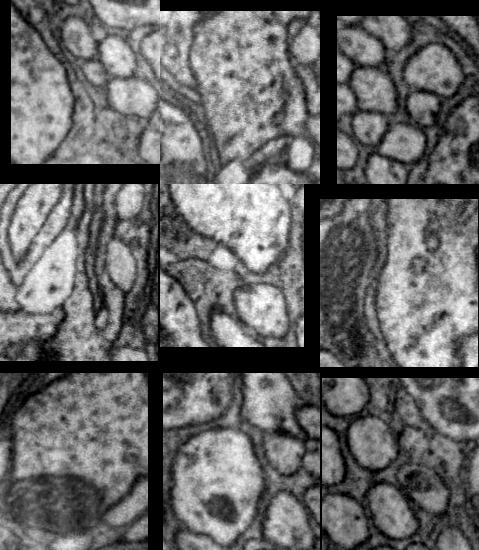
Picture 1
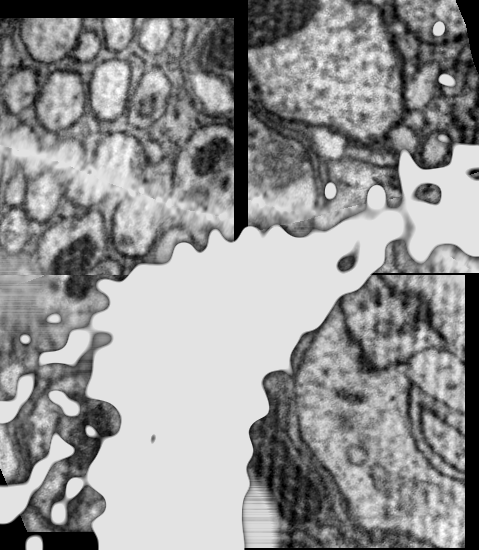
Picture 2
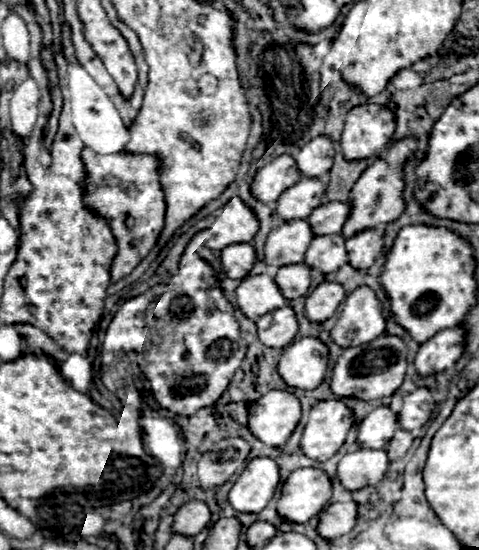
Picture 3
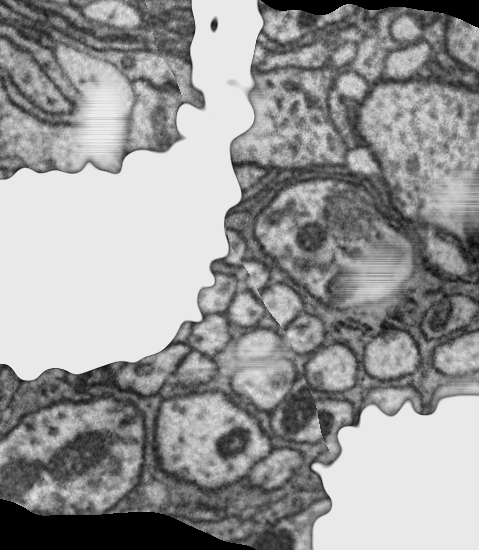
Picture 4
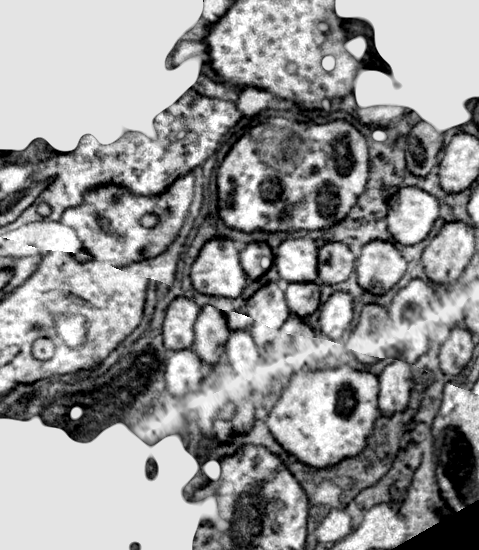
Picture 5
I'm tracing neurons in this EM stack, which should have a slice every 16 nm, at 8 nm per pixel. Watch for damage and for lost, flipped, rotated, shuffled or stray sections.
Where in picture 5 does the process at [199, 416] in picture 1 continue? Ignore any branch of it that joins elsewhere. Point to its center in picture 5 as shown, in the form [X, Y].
[248, 525]

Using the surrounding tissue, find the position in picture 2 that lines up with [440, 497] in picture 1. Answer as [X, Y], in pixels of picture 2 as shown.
[159, 85]

